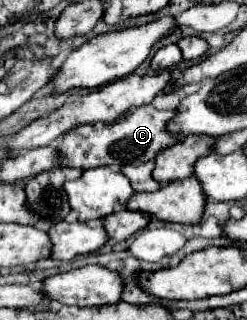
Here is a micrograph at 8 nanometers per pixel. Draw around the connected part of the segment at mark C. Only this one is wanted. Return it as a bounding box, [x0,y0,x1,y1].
[60,105,184,167]

